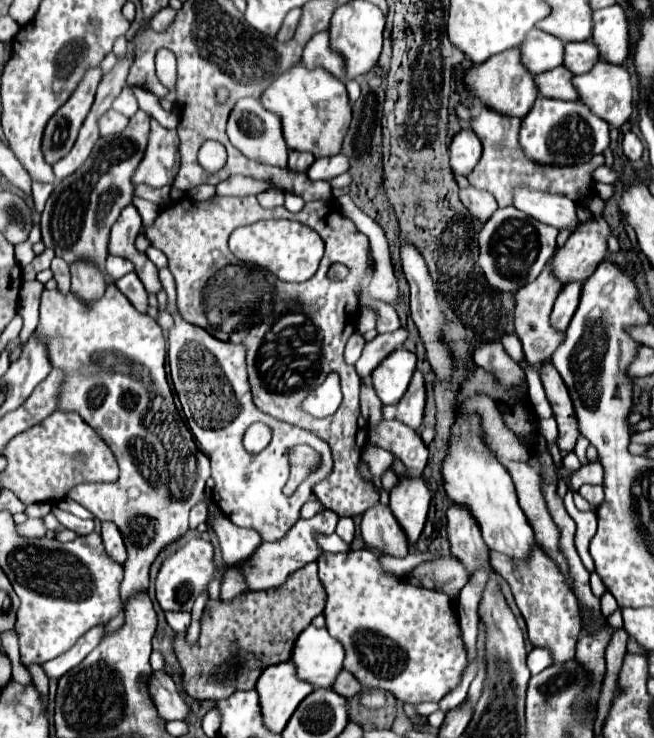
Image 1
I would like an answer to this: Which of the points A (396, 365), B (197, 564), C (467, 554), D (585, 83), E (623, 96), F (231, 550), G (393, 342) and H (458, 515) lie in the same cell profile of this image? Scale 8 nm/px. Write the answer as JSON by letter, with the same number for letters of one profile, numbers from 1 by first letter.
{"A":1,"B":2,"C":3,"D":4,"E":4,"F":5,"G":6,"H":3}

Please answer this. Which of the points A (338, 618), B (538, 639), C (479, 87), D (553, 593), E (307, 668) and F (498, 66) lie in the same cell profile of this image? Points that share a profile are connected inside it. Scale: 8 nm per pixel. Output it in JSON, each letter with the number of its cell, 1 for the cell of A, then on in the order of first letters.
{"A":1,"B":2,"C":3,"D":2,"E":4,"F":3}

